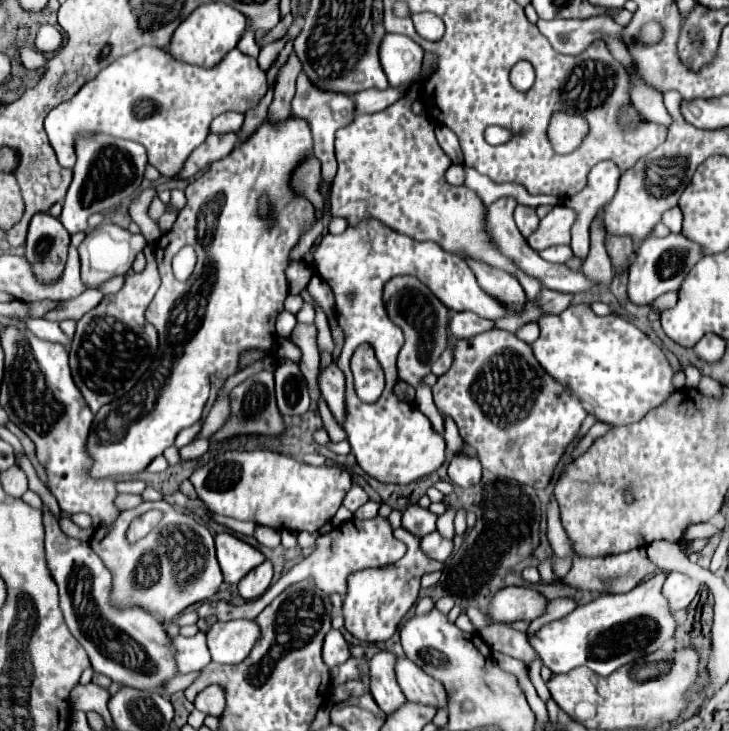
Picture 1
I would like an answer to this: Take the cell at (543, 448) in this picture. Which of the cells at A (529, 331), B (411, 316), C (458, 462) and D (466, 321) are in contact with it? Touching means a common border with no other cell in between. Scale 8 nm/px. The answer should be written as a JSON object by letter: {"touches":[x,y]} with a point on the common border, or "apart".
{"A":{"touches":[522,339]},"B":{"touches":[434,401]},"C":{"touches":[476,456]},"D":{"touches":[474,335]}}

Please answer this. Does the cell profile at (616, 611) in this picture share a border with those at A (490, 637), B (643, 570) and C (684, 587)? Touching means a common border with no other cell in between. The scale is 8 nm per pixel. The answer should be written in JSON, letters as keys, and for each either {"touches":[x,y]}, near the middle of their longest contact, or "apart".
{"A":{"touches":[531,646]},"B":{"touches":[631,588]},"C":{"touches":[664,597]}}

